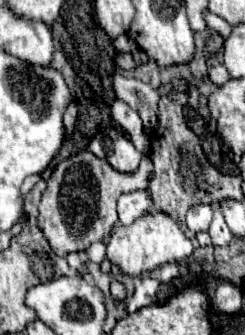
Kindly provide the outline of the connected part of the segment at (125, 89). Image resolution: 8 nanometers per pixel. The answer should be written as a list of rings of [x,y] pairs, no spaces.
[[[114,74],[114,92],[116,92],[116,98],[124,100],[130,108],[138,110],[146,132],[152,132],[158,128],[158,98],[160,96],[156,88],[136,78]]]

